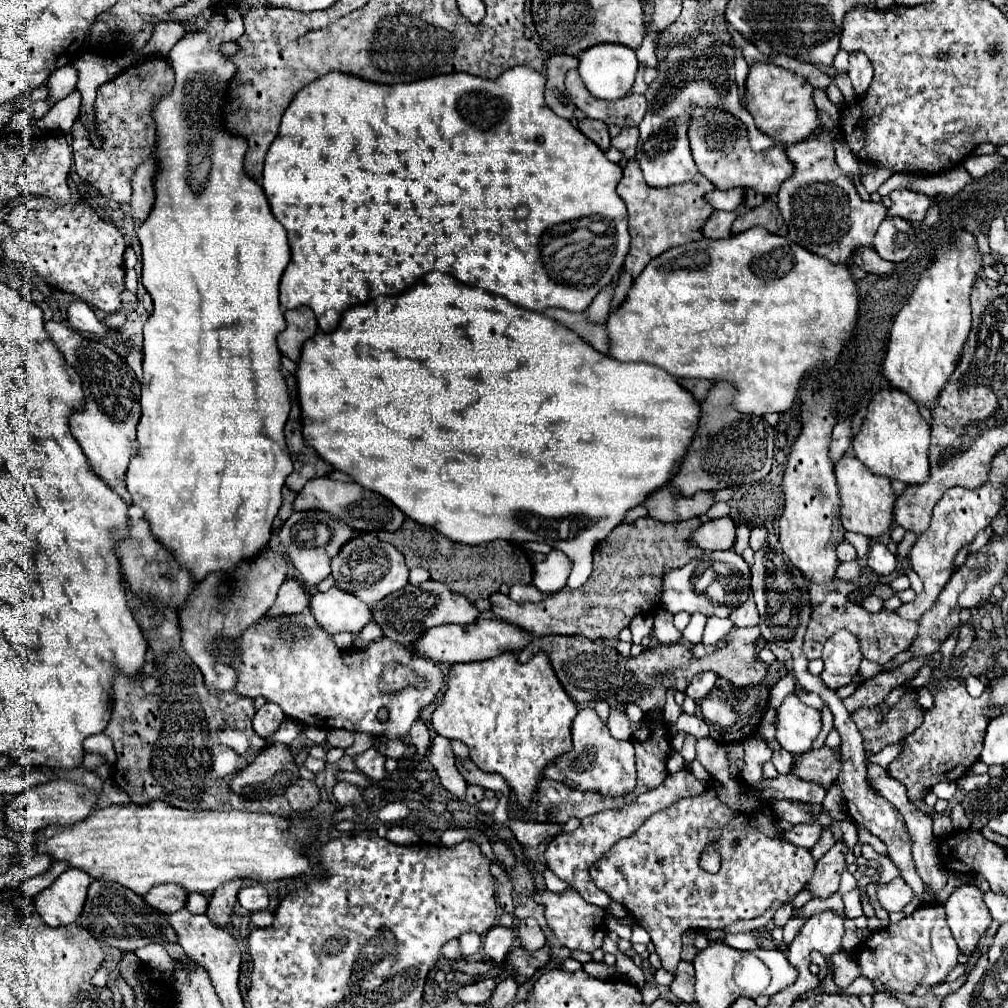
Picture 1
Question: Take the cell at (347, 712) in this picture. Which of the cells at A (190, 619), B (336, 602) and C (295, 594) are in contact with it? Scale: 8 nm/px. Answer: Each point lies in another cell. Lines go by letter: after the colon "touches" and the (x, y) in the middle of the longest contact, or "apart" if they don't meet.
A: touches (248, 629)
B: touches (318, 623)
C: touches (285, 614)

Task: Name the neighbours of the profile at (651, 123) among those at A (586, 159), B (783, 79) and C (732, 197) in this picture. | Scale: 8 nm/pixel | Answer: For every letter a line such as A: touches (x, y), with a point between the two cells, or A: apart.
A: apart
B: touches (760, 129)
C: apart

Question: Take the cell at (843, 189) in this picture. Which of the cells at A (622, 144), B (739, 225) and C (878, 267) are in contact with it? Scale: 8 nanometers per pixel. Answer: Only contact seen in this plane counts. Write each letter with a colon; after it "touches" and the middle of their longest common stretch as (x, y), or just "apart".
A: apart
B: touches (776, 204)
C: touches (857, 250)

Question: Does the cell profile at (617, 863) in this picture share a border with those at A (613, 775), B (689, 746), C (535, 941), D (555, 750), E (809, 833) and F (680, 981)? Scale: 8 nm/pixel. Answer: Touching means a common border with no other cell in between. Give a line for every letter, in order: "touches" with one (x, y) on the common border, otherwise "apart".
A: apart
B: touches (695, 748)
C: apart
D: apart
E: touches (792, 843)
F: touches (676, 967)

